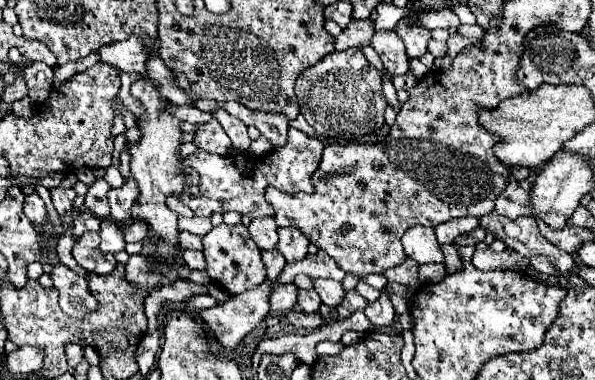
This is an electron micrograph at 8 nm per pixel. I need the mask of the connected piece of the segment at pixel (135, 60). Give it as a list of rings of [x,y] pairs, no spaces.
[[[129,37],[127,41],[121,43],[103,45],[97,53],[99,53],[99,61],[113,67],[115,71],[145,75],[145,63],[147,63],[145,51],[147,49],[143,41],[137,41],[137,37]]]

